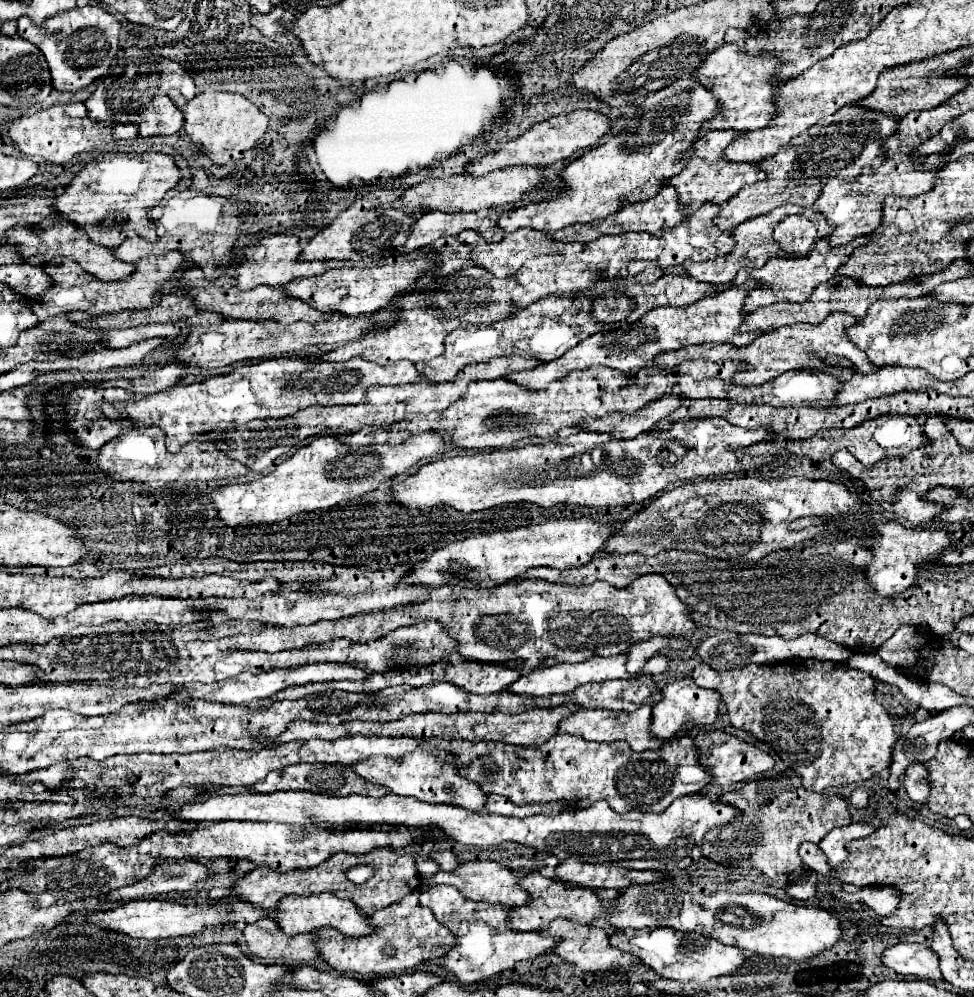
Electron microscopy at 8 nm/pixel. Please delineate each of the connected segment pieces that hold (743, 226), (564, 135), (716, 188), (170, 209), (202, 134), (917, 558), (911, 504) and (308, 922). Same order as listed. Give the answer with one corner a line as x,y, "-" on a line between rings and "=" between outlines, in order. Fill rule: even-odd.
786,205
766,213
766,215
758,215
752,217
744,223
740,223
732,237
736,241
734,247
734,255
744,257
746,261
754,261
756,267
762,267
770,257
774,257
776,253
766,253
772,245
776,245
772,233
778,221
782,221
786,217
=
576,109
574,113
556,115
548,121
532,125
524,135
508,141
502,151
496,151
492,155
486,155
486,157
480,157
480,159
472,161
466,171
478,177
478,175
486,175
486,173
496,171
496,169
506,169
510,165
540,165
540,167
546,167
546,165
552,165
556,161
568,159
572,153
576,153
580,149
596,145
598,139
604,137
608,131
610,131
610,119
604,113
590,111
590,109
=
708,131
708,135
702,135
696,145
694,145
694,157
686,163
686,169
668,179
670,185
676,187
680,195
680,203
686,207
688,213
694,213
702,207
702,203
712,201
712,203
724,203
728,197
736,195
740,187
752,185
754,181
762,181
766,173
760,169
758,163
734,163
724,159
724,151
732,139
736,139
740,133
738,131
=
176,189
168,191
158,207
150,211
150,217
156,223
158,241
150,243
138,235
128,235
128,239
114,249
120,261
136,263
148,255
164,255
168,251
180,251
186,261
194,261
206,275
206,279
214,281
226,273
226,267
234,263
234,243
238,239
238,229
248,215
250,205
240,199
216,197
216,195
194,195
188,197
=
202,91
194,99
186,101
182,109
186,121
184,129
192,143
200,147
214,163
226,165
240,161
248,149
252,149
258,139
266,133
268,117
246,97
238,93
226,93
226,91
=
890,521
886,525
876,527
876,531
880,537
870,547
874,553
874,559
866,567
866,575
868,575
872,589
884,597
902,593
908,587
916,585
920,565
926,563
928,557
932,557
932,555
936,555
952,545
952,535
944,529
906,529
898,521
=
840,449
834,457
832,457
834,465
848,471
852,477
864,481
866,489
870,491
872,499
886,511
892,511
904,519
908,519
912,525
922,525
932,521
940,511
944,511
944,507
940,507
940,503
932,503
928,499
924,499
924,495
932,489
932,477
928,473
918,473
918,471
908,471
902,467
902,457
886,457
884,463
872,465
872,467
864,467
856,457
852,457
852,453
=
318,893
318,895
288,895
284,897
278,907
276,907
276,917
274,917
280,925
280,929
286,935
298,935
298,933
314,933
322,927
334,927
344,935
354,935
354,937
362,937
362,935
370,935
372,933
372,925
368,923
368,915
364,915
350,899
340,899
336,895
328,895
328,893

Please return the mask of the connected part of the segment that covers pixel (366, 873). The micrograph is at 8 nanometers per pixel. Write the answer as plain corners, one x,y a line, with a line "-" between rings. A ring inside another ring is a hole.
358,865
348,871
348,879
352,879
352,883
364,883
370,877
372,877
372,867
366,865

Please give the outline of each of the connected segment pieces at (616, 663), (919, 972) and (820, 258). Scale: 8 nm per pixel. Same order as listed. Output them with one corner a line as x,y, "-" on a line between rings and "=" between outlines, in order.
620,653
614,657
594,655
592,659
586,659
582,663
554,663
548,667
534,667
532,671
520,675
520,679
516,683
512,683
512,687
506,691
514,693
514,695
526,695
526,697
566,695
566,693
576,691
576,687
580,687
584,683
600,683
600,681
608,681
608,679
630,679
632,675
628,675
628,671
626,671
626,661
628,661
628,655
=
898,943
884,951
882,963
908,979
940,981
940,959
930,947
918,943
=
824,237
818,245
818,249
814,249
808,257
792,257
792,259
770,259
762,269
740,269
734,283
742,285
746,283
746,279
752,281
760,281
762,285
756,287
754,291
750,291
750,295
746,297
744,303
744,311
754,311
760,305
770,305
776,301
794,301
794,303
802,303
806,299
810,299
812,291
820,285
826,283
828,279
834,277
834,273
838,271
840,265
844,265
848,261
848,247
830,247
828,237

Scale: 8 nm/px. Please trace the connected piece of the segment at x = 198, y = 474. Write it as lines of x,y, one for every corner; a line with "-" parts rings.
132,427
124,435
114,437
100,449
98,465
104,473
110,473
114,479
120,481
142,481
156,489
156,481
216,481
216,479
230,479
248,475
250,467
228,459
222,451
210,447
210,443
192,441
180,447
178,453
170,453
164,443
164,431
160,427

